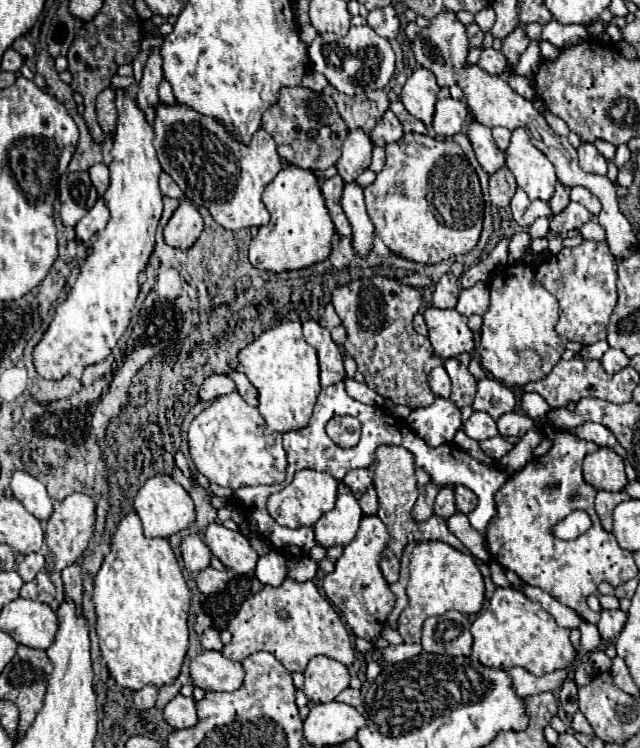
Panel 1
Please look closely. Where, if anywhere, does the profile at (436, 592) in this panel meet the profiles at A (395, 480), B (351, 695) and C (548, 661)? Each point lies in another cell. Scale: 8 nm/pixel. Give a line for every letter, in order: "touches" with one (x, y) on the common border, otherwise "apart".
A: touches (449, 545)
B: apart
C: touches (480, 610)

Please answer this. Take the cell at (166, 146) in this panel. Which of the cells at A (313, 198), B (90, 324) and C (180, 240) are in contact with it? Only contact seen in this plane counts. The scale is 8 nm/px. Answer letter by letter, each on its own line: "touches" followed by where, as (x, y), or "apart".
A: touches (263, 201)
B: touches (155, 149)
C: touches (190, 202)

